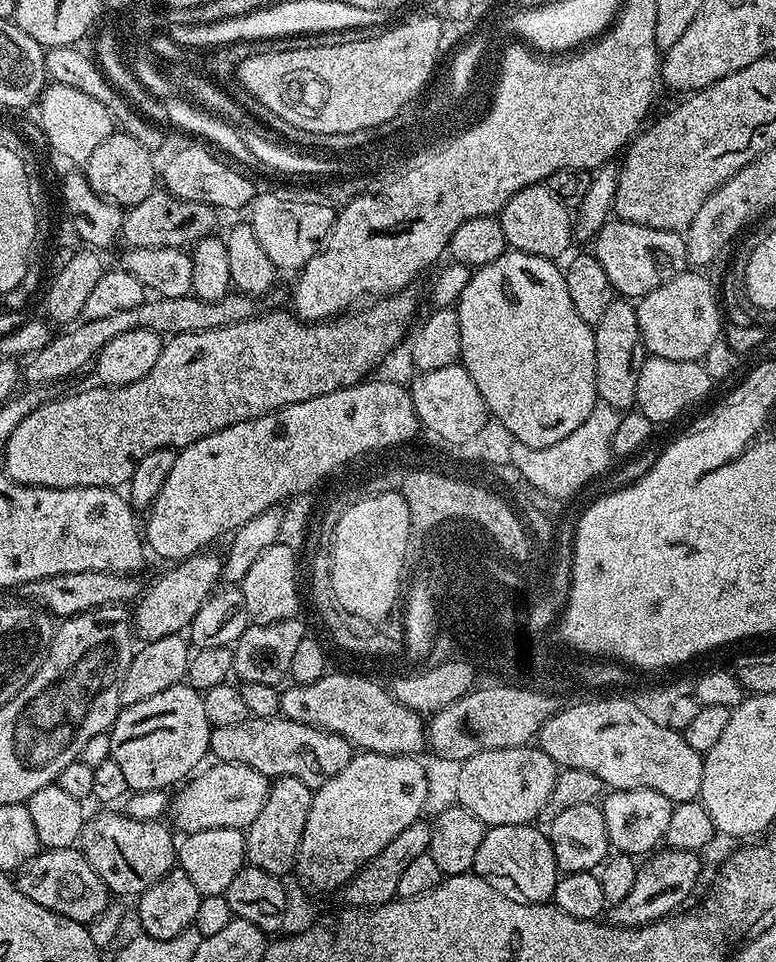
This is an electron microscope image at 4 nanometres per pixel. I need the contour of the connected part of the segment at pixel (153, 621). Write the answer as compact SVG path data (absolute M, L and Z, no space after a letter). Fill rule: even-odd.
M201 550L194 556L173 563L169 568L172 569L162 573L153 584L149 583L135 601L134 632L141 641L147 642L183 633L192 623L194 614L198 614L198 606L206 602L206 598L212 595L222 580L222 560L220 556L216 557L212 550Z

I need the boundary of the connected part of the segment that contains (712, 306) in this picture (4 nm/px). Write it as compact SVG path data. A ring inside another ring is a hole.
M685 270L639 297L635 305L638 330L642 334L645 349L651 355L670 358L674 362L703 361L706 350L721 339L722 308L718 303L718 292L712 289L713 281L704 275L700 270Z

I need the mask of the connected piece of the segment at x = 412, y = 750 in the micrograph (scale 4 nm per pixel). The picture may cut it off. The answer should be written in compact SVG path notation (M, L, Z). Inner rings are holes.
M335 670L309 684L292 682L289 685L288 689L280 692L279 715L285 720L336 732L364 752L377 752L383 756L419 757L420 751L425 751L425 717L399 704L385 685L383 688L364 676Z

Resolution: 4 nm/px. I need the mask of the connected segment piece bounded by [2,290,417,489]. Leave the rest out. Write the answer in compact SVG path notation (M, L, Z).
M412 290L396 292L393 296L377 299L364 307L349 311L347 314L341 314L330 320L317 320L315 322L302 320L288 310L264 310L258 316L252 316L242 322L234 322L230 326L168 336L162 354L158 354L158 362L154 362L154 370L150 370L150 374L138 378L138 382L115 386L95 386L96 388L88 388L85 392L76 392L73 396L60 396L57 400L49 398L38 405L33 412L26 414L26 418L22 418L22 422L18 422L18 426L14 426L6 446L2 450L2 456L4 456L3 471L8 473L11 480L17 480L20 484L33 484L43 488L119 489L121 486L127 485L128 481L132 479L134 466L138 466L138 462L142 462L142 458L146 458L146 454L150 454L150 450L155 448L174 448L177 450L187 448L188 445L198 442L218 430L226 430L238 422L253 420L259 416L276 412L279 408L290 406L294 402L306 402L310 398L318 398L322 394L334 394L334 390L342 390L349 388L351 384L358 384L369 374L375 373L372 371L403 342L404 335L406 335L406 340L414 321L417 319L416 296L412 293Z

